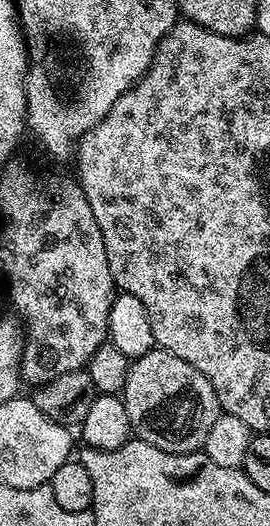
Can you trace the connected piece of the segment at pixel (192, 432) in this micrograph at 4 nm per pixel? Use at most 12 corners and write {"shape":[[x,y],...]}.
{"shape":[[152,348],[122,399],[135,439],[201,451],[222,415],[206,374]]}

